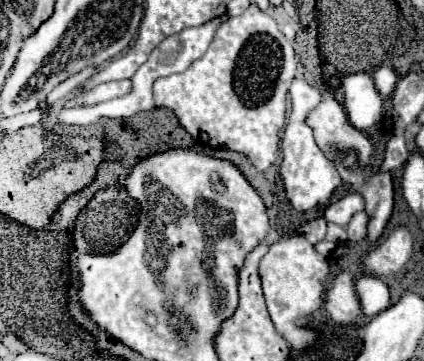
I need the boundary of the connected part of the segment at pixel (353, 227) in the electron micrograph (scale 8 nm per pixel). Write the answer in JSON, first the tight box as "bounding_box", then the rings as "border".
{"bounding_box":[347,212,367,242],"border":[[[357,212],[351,222],[347,224],[348,240],[351,242],[359,242],[367,236],[367,214],[365,212]]]}

